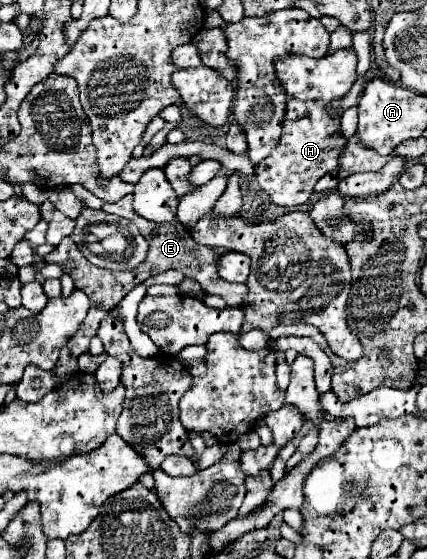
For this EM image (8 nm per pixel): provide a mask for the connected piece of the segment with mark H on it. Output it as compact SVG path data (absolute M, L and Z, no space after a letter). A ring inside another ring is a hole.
M341 49L333 55L321 57L321 59L311 59L311 57L301 57L301 55L289 55L287 59L277 63L277 73L279 73L279 81L283 83L283 87L287 89L287 115L283 119L283 135L279 145L271 151L269 157L265 157L257 167L255 167L255 175L257 175L257 183L259 187L269 195L269 199L277 205L283 207L297 207L303 205L311 199L313 193L313 185L327 175L329 171L335 171L339 165L339 155L345 151L347 147L347 137L339 131L341 123L339 117L333 111L333 103L339 101L343 95L349 93L349 89L353 87L357 73L357 57L353 53L353 49Z

